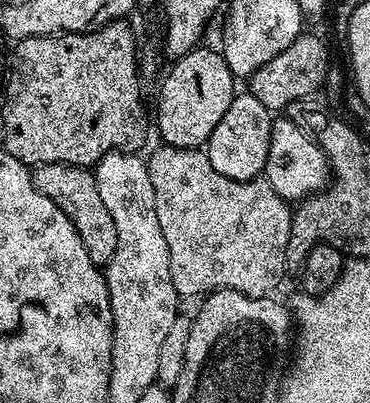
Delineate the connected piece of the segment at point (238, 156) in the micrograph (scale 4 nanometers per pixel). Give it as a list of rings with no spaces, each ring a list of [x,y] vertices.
[[[248,91],[239,92],[232,99],[228,111],[224,111],[224,119],[216,123],[216,131],[207,139],[204,152],[220,171],[220,175],[228,175],[228,179],[237,181],[252,181],[261,178],[266,171],[266,160],[268,159],[268,145],[272,139],[272,127],[275,118],[272,110],[264,107],[256,95]]]

